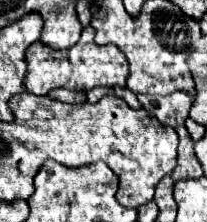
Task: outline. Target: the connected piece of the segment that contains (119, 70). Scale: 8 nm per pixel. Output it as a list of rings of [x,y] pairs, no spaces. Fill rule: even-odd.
[[[91,27],[83,29],[83,35],[79,43],[67,51],[55,51],[51,47],[45,47],[43,43],[33,43],[27,53],[27,75],[23,79],[23,85],[33,95],[47,95],[51,89],[65,87],[75,91],[89,91],[93,87],[125,87],[127,75],[129,75],[129,63],[125,55],[115,45],[99,47],[93,41],[95,31]]]

